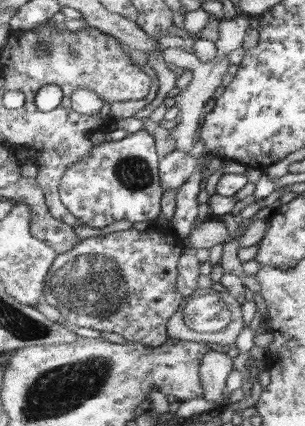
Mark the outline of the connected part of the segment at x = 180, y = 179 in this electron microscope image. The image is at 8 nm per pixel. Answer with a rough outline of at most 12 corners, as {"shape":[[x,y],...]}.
{"shape":[[173,150],[159,163],[163,189],[176,192],[195,172],[197,158]]}

